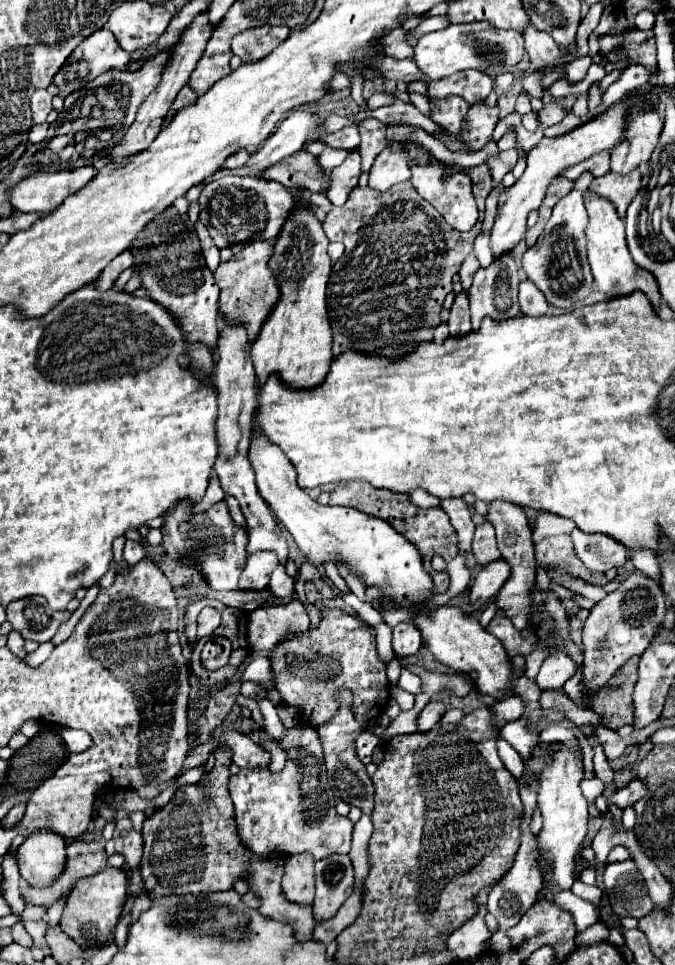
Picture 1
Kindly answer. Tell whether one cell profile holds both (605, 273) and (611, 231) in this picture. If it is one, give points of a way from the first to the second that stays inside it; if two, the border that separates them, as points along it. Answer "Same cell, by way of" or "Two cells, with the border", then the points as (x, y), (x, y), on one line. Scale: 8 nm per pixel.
Same cell, by way of (604, 252)

